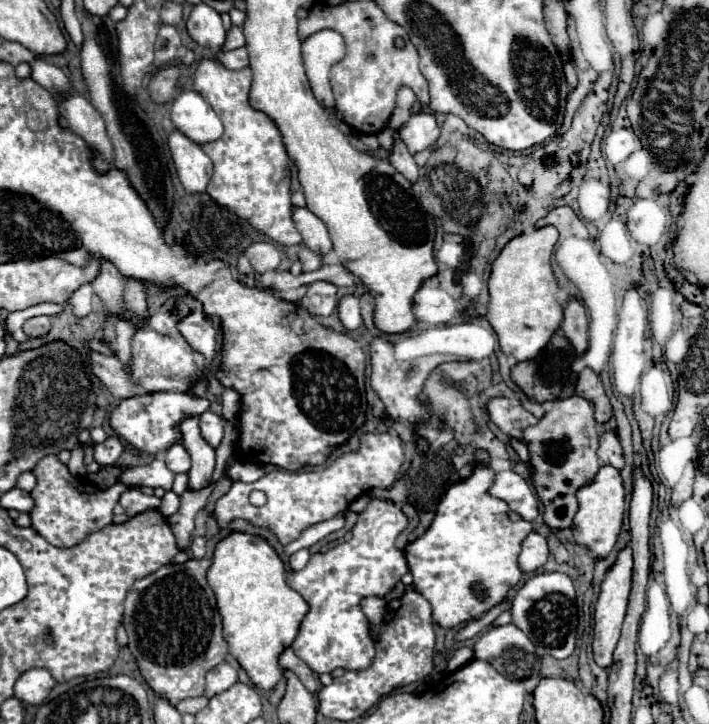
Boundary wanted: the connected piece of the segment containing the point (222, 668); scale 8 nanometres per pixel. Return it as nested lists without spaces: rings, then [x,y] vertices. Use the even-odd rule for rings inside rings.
[[[222,662],[206,674],[206,696],[212,698],[212,696],[228,690],[236,682],[238,682],[236,670],[228,662]]]

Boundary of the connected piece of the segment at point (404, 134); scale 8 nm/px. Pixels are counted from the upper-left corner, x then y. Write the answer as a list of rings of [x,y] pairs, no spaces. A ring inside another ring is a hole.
[[[414,114],[406,124],[400,128],[400,140],[406,144],[410,154],[422,152],[430,148],[438,136],[440,136],[440,126],[436,124],[436,118],[432,114]]]

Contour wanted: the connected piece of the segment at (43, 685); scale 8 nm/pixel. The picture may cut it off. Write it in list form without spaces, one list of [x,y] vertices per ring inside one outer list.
[[[32,668],[28,672],[24,672],[14,686],[14,696],[30,706],[42,704],[46,700],[46,696],[50,694],[50,690],[54,688],[54,678],[50,676],[48,670],[44,668]]]

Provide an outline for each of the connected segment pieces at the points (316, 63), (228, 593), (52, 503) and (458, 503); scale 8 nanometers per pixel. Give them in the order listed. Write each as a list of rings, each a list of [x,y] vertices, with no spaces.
[[[320,30],[302,42],[302,58],[312,92],[320,106],[334,110],[334,96],[328,82],[332,64],[344,58],[344,40],[336,30]]]
[[[232,532],[214,550],[208,584],[216,594],[230,654],[240,662],[256,688],[272,690],[284,676],[278,658],[294,642],[300,624],[310,610],[308,602],[286,586],[284,562],[266,540]]]
[[[50,454],[38,462],[38,466],[32,470],[36,476],[36,488],[30,492],[34,500],[34,508],[30,512],[30,528],[34,528],[42,538],[46,538],[54,546],[74,546],[82,542],[82,538],[94,530],[100,530],[108,524],[112,524],[112,508],[126,492],[128,488],[140,489],[140,487],[122,486],[114,484],[106,490],[94,486],[86,478],[72,476],[68,466],[58,460],[58,456]]]
[[[478,464],[468,480],[450,486],[426,534],[404,550],[416,592],[430,602],[434,622],[442,628],[480,618],[500,604],[512,584],[522,578],[518,554],[522,540],[532,532],[532,524],[518,518],[506,502],[488,494],[492,482],[494,470]]]

